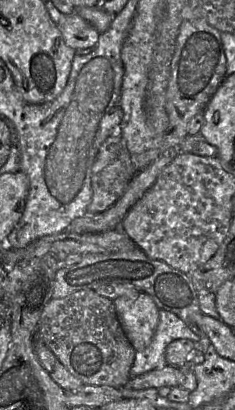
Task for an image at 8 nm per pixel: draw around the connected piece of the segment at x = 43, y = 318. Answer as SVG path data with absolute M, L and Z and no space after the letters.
M79 290L63 298L52 298L44 307L38 322L38 338L52 351L68 371L85 385L123 388L131 378L130 369L136 350L119 322L112 300L94 290Z

